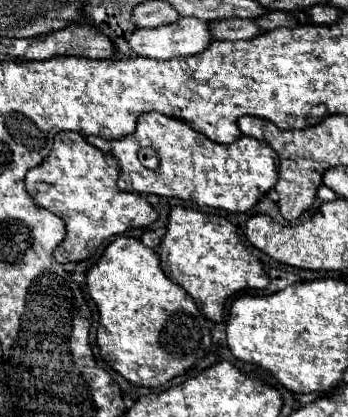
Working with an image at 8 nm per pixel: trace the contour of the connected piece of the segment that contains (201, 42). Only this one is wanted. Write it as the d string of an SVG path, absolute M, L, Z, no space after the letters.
M180 18L170 26L134 30L128 46L136 56L170 60L202 52L212 42L208 24L198 18Z

